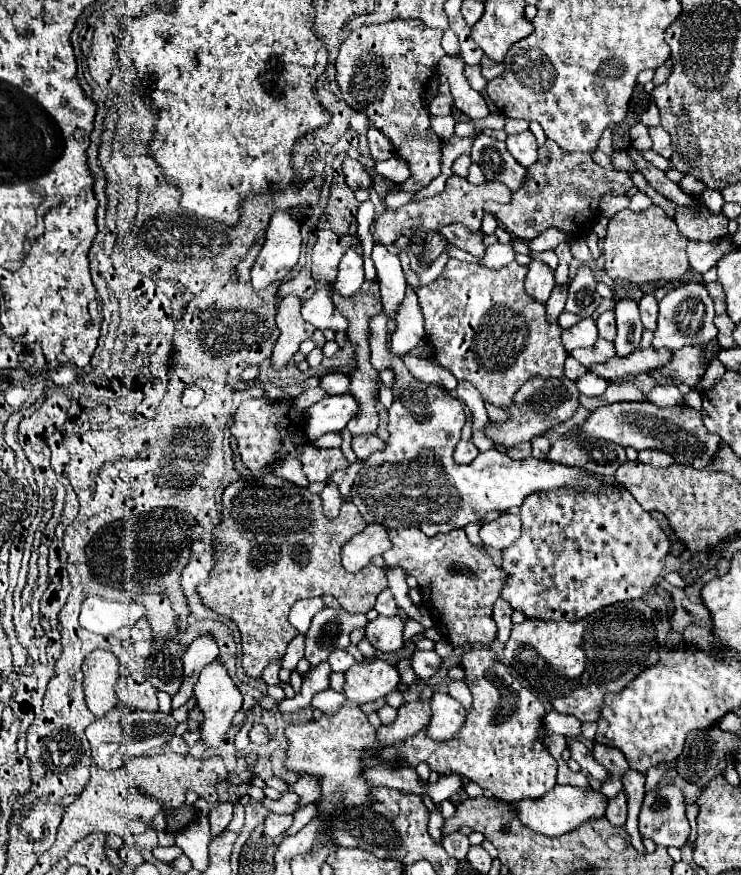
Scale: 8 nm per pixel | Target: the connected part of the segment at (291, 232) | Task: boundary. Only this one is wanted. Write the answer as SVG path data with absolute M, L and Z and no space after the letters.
M284 210L270 216L266 240L252 266L252 286L264 290L268 284L282 280L300 256L300 224Z

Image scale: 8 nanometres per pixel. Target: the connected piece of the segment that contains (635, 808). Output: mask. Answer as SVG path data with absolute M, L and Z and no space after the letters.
M626 770L626 774L622 776L622 784L624 784L624 792L628 796L628 822L626 822L626 830L632 838L632 846L640 852L646 854L646 848L642 844L642 836L638 834L638 814L640 814L640 806L642 806L642 798L644 798L644 774L636 772L636 770Z

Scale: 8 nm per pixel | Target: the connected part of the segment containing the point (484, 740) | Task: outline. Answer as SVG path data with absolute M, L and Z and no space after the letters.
M490 648L466 650L460 658L460 666L464 668L464 682L472 692L472 706L468 708L462 730L442 744L426 736L428 726L424 726L414 738L406 738L406 742L394 746L394 750L384 750L370 768L398 768L400 762L408 768L416 768L420 762L426 762L432 772L440 776L458 774L490 790L494 798L502 802L546 794L556 784L558 764L540 740L538 730L544 726L546 714L542 702L510 674L508 666L502 664Z

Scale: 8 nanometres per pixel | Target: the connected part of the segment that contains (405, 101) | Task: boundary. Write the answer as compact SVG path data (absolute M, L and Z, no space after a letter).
M390 20L354 30L340 46L336 58L336 82L344 100L358 112L364 112L372 124L390 138L400 158L408 162L410 178L396 184L394 190L418 192L440 174L442 140L432 132L422 92L434 76L444 50L440 46L442 30L428 28L418 20Z

